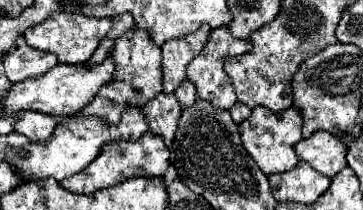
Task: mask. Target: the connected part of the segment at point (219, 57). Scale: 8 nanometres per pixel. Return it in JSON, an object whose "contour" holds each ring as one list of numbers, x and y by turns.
{"contour":[[225,26,211,30,209,40,207,40,203,52,197,56,197,60,193,60,187,66,187,80,193,80,193,84,197,88,197,98,199,100,209,100,209,104,213,104,215,108,225,108,225,110,233,108,233,104,237,102,237,98,235,98,233,86,231,86,231,82,229,82,229,78,227,78,227,74,223,70,223,60,229,54,249,52,249,48,251,48,249,40,237,40,237,38,233,38]]}

